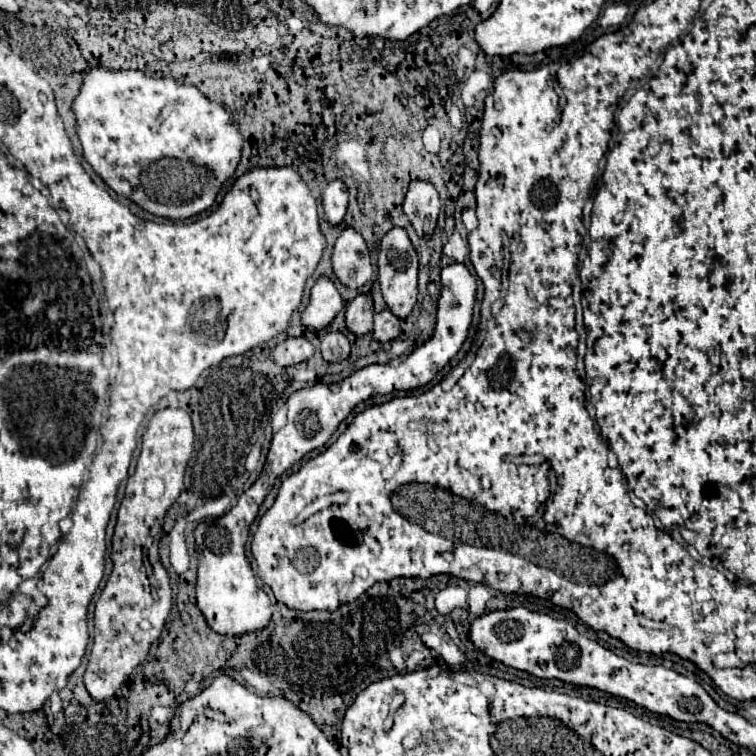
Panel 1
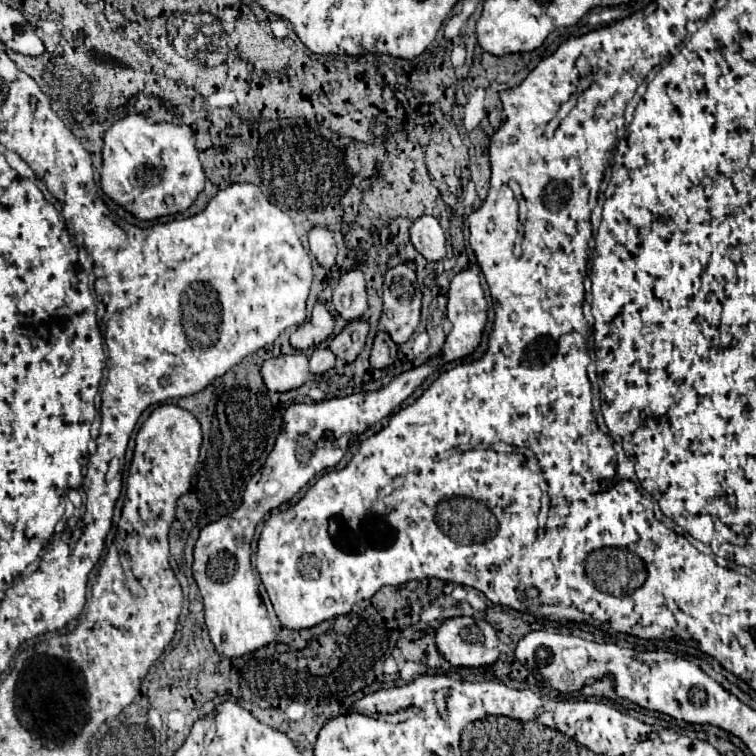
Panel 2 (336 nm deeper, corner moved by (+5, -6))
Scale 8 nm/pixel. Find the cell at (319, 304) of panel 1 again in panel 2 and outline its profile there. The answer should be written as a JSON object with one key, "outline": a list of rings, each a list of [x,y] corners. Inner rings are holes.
{"outline":[[[317,302],[313,308],[313,314],[311,314],[311,320],[303,322],[291,334],[291,346],[297,350],[319,346],[333,334],[333,326],[335,326],[333,316],[329,314],[329,310],[325,308],[323,302]]]}

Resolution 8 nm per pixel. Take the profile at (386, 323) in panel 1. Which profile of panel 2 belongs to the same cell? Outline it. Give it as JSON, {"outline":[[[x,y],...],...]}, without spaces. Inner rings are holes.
{"outline":[[[379,332],[373,342],[371,350],[371,366],[373,368],[385,368],[395,362],[397,356],[397,344],[391,340],[387,332]]]}

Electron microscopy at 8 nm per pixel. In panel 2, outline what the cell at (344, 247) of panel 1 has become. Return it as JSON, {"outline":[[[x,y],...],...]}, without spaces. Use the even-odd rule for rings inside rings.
{"outline":[[[353,268],[341,274],[337,288],[333,290],[335,310],[349,322],[363,316],[367,310],[367,286],[363,272]]]}

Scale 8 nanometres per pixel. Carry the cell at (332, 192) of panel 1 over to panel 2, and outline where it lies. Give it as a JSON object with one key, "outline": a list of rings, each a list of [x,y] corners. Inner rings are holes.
{"outline":[[[313,226],[309,230],[309,248],[317,256],[319,264],[325,268],[335,266],[335,256],[337,256],[337,246],[333,240],[333,234],[327,226]]]}

